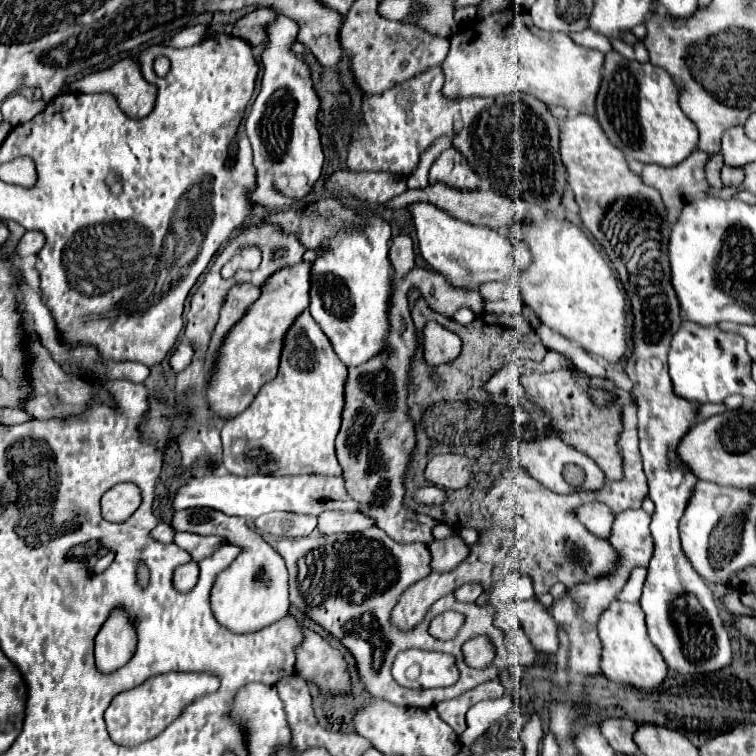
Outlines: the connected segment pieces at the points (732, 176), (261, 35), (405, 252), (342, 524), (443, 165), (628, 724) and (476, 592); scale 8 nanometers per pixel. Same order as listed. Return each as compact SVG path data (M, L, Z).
M724 166L722 168L722 182L724 186L740 186L744 180L744 172L742 168L732 168L732 166Z
M258 6L256 10L244 14L238 18L238 22L232 24L232 34L246 40L252 46L262 46L266 40L266 30L272 20L278 18L278 12L268 6Z
M398 234L390 240L390 264L398 278L414 268L414 250L410 236Z
M328 510L318 516L318 530L322 534L334 534L334 532L356 532L362 528L372 526L374 520L360 516L360 512L336 512Z
M456 148L446 150L436 158L434 166L430 168L430 182L446 182L460 190L474 190L480 186L480 176L468 168L468 160L456 152Z
M604 718L600 720L600 730L616 752L636 754L636 744L632 740L636 722L632 722L630 718Z
M466 583L454 591L454 596L460 602L475 603L482 592L484 588L480 588L480 584Z

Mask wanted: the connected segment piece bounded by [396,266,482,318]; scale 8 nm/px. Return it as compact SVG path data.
M416 266L412 272L408 272L408 276L404 276L404 280L398 280L396 284L398 298L406 300L406 292L416 286L426 298L428 306L448 318L452 318L452 314L460 306L468 306L476 314L482 314L482 296L478 292L464 292L462 288L452 288L452 284L444 280L444 276L422 266Z

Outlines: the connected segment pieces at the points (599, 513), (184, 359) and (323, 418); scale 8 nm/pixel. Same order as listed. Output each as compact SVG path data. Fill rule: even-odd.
M588 502L582 504L576 512L578 520L596 536L606 540L612 532L612 524L614 524L614 512L602 504L602 502Z
M182 342L174 349L169 359L169 364L178 373L190 365L193 354L193 346L188 342Z
M304 310L288 328L280 356L280 368L274 380L266 382L256 394L254 402L222 428L222 464L230 474L322 474L340 476L342 470L334 452L334 438L340 428L340 412L344 406L346 366L338 360L328 338L322 334L310 312Z

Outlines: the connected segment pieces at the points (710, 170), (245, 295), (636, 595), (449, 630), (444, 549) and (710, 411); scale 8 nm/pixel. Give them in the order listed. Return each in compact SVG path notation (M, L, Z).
M710 154L708 158L708 164L706 164L706 176L708 176L708 182L712 180L720 180L720 168L722 168L722 160L720 160L720 154Z
M248 282L234 284L228 290L224 306L220 310L220 320L218 320L216 330L212 334L212 342L210 342L210 348L208 348L208 360L214 356L214 352L220 346L220 340L224 338L224 334L242 318L242 314L248 310L252 300L256 300L258 296L260 296L260 288L256 288L254 284L248 284Z
M636 568L634 574L630 576L630 580L626 582L626 588L618 594L618 600L638 602L638 600L640 600L640 592L642 592L644 580L646 580L646 568Z
M448 612L448 614L440 614L432 620L428 632L438 638L438 640L454 640L456 634L458 634L458 628L464 624L464 616L462 614L454 614L454 612Z
M458 536L446 540L432 540L430 544L426 544L426 548L432 556L434 572L448 572L468 556L468 546Z
M702 404L702 406L698 406L698 418L710 418L710 416L714 416L714 414L720 414L720 412L724 412L726 408L724 408L724 404Z

